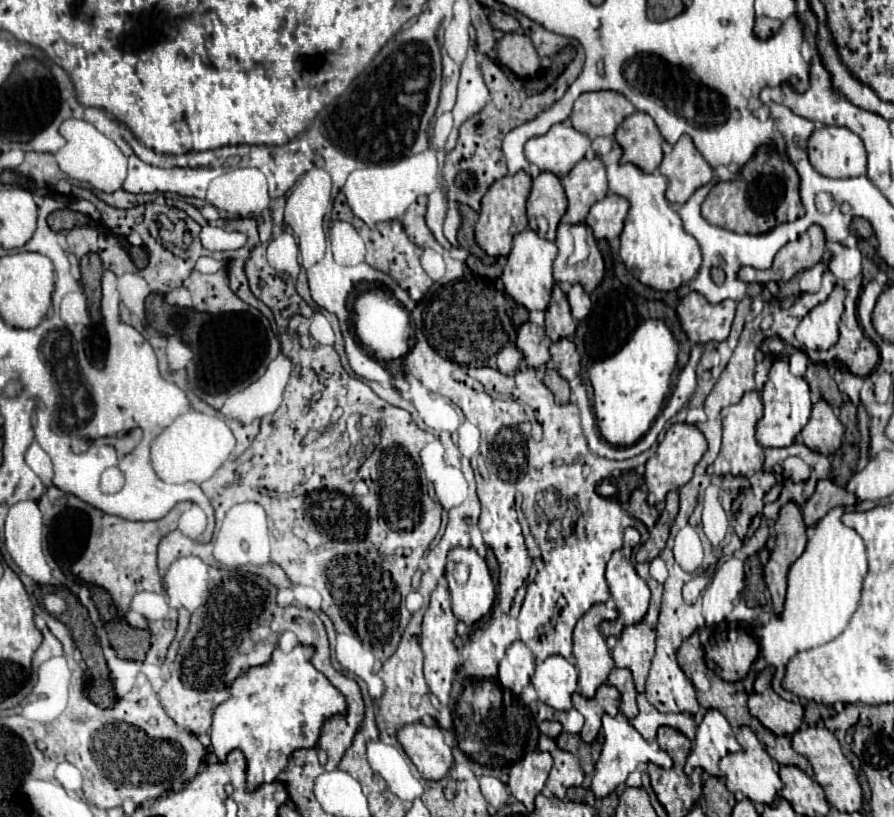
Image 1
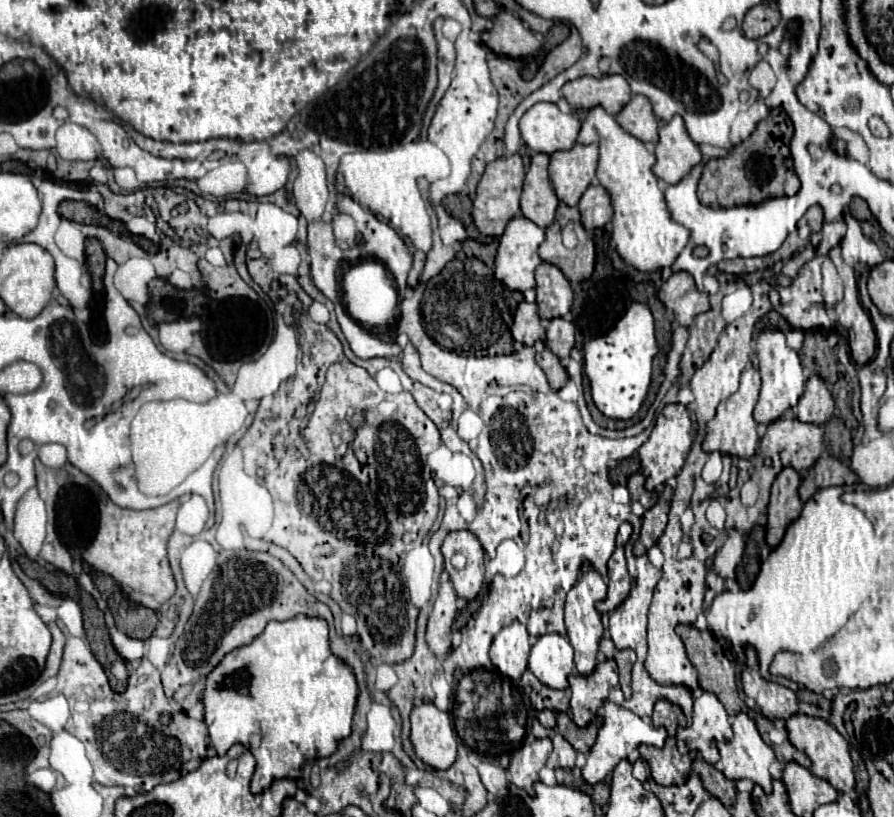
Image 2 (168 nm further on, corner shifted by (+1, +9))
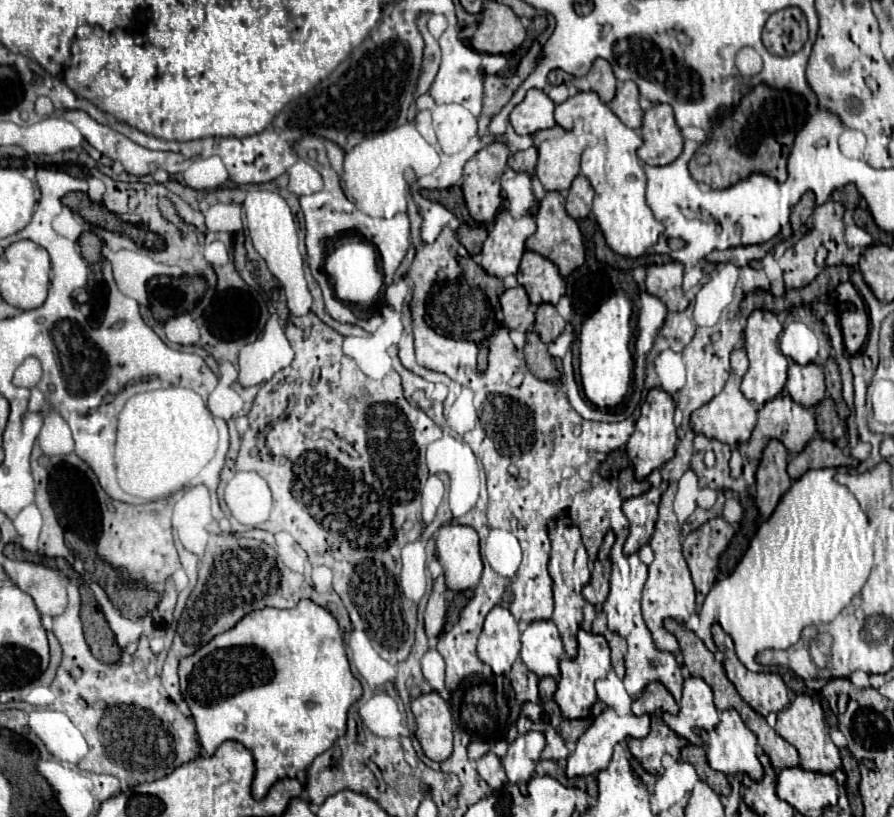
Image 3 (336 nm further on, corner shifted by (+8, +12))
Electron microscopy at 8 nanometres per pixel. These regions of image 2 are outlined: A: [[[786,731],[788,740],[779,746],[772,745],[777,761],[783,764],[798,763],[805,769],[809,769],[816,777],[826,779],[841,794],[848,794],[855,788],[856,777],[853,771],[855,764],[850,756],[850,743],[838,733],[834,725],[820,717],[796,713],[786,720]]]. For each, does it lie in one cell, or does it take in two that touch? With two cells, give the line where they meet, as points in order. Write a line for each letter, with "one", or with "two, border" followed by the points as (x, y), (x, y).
A: two, border (788, 739), (809, 758), (809, 768)

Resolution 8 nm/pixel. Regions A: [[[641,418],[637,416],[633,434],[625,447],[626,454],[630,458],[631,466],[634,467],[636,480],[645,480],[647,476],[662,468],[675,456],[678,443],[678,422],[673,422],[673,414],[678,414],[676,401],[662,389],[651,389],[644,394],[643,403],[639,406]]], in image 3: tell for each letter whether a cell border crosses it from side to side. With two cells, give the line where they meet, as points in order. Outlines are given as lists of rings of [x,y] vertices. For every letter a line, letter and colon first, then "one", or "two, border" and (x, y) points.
A: one

